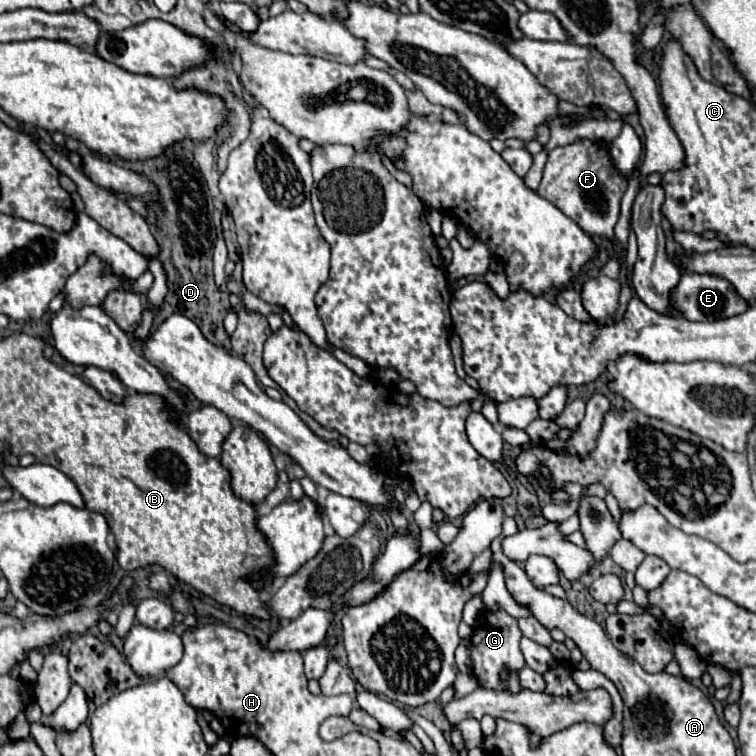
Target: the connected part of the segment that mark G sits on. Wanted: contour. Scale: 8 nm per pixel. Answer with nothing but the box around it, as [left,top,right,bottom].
[472,611,524,693]

